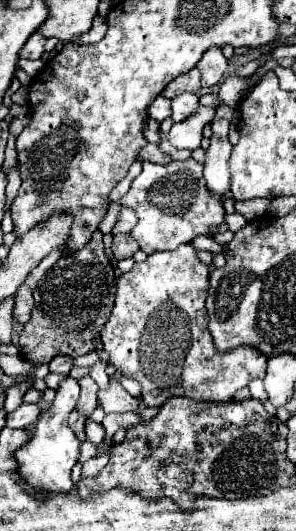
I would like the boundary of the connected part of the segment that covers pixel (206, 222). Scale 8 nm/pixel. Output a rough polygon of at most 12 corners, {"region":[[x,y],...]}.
{"region":[[143,162],[123,206],[145,254],[223,224],[203,166]]}

